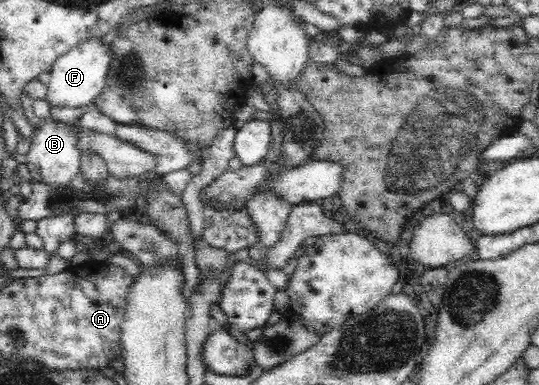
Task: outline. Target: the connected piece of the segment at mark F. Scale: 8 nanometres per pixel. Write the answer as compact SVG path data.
M101 36L81 40L75 47L66 51L55 60L47 83L49 104L63 107L83 107L91 104L105 87L111 63L115 57L111 44L103 43Z

